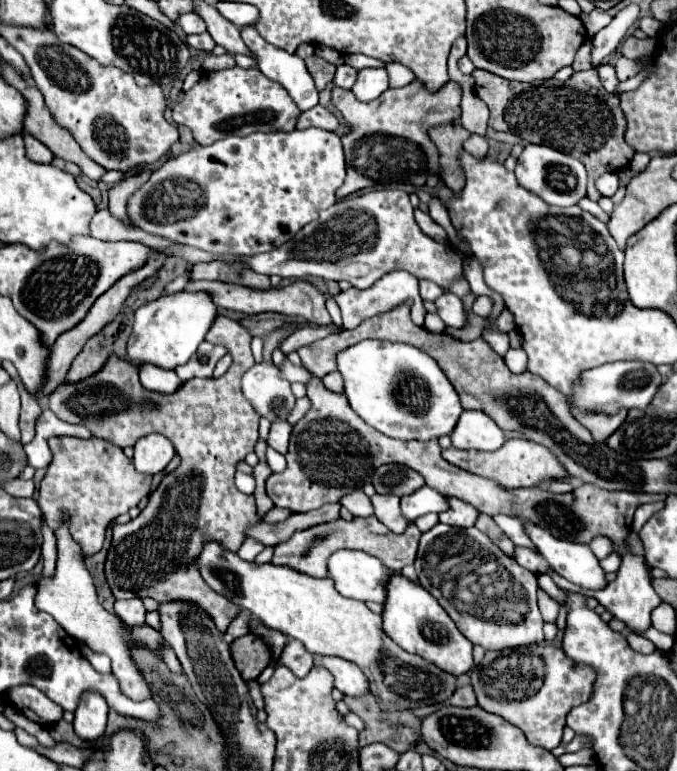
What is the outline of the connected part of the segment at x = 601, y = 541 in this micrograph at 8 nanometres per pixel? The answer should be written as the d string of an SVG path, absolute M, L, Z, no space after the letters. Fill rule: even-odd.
M595 537L591 543L589 543L589 547L591 547L591 551L593 551L593 555L597 557L597 559L605 559L611 551L613 551L613 543L607 539L607 537Z

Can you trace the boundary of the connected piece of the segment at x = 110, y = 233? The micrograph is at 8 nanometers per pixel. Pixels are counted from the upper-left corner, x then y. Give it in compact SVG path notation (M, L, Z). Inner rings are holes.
M99 209L93 219L91 219L91 237L101 239L101 241L141 241L147 243L149 247L169 247L169 245L177 245L169 239L157 237L157 235L149 235L141 229L129 227L127 223L119 223L117 217L111 217L109 209Z

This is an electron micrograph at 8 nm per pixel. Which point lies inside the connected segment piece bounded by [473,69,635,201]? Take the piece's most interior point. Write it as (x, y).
(576, 116)

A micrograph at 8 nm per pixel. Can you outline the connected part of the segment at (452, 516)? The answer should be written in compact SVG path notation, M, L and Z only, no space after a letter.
M449 497L449 503L451 503L451 511L445 511L443 515L439 515L441 523L447 523L453 527L473 527L475 525L479 511L473 505L459 501L455 497Z

